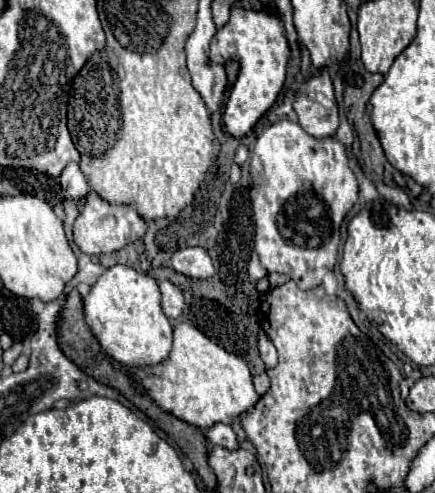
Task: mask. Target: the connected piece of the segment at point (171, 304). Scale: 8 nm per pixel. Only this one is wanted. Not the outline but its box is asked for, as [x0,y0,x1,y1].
[159,280,185,320]

